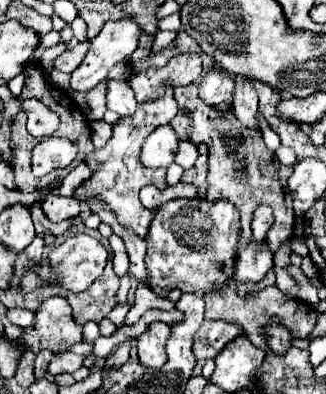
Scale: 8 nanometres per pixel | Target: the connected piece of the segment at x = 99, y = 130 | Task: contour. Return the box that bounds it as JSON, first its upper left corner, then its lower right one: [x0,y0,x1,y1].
[91,120,112,149]

